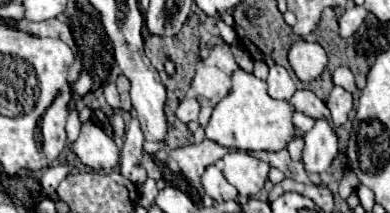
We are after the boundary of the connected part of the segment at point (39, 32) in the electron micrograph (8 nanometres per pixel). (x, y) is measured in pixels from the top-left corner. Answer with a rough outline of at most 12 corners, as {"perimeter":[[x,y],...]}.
{"perimeter":[[21,20],[19,30],[33,36],[61,38],[77,52],[71,30],[61,20]]}

